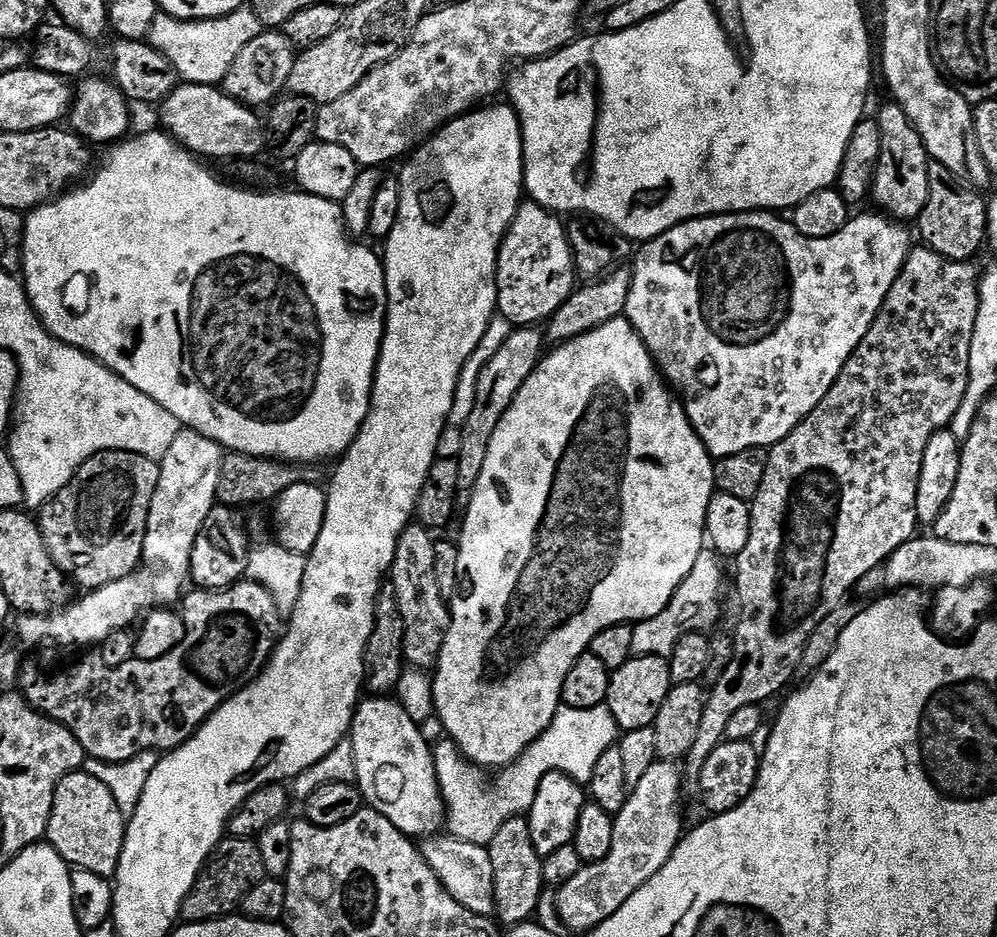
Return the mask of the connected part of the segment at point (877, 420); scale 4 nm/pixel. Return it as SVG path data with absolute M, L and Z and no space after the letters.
M927 246L913 247L909 252L894 286L890 286L890 294L886 294L886 302L878 310L866 338L854 350L854 354L846 362L842 374L830 386L826 398L814 406L814 410L804 421L786 438L772 445L768 449L768 461L766 462L766 474L762 474L762 487L758 494L750 502L752 517L750 518L750 542L746 542L746 550L742 550L740 556L735 557L736 586L734 592L742 600L741 617L738 621L737 636L734 642L733 661L726 667L722 678L716 685L710 688L706 696L704 713L702 714L702 726L698 726L698 738L694 738L694 746L689 750L686 763L682 772L692 782L699 781L702 766L706 766L706 758L719 744L724 743L724 731L726 722L730 722L730 714L742 710L742 706L763 705L764 700L776 696L792 680L792 675L797 675L802 658L802 650L806 650L806 642L810 634L814 634L814 626L830 614L839 604L849 599L848 591L859 580L864 580L872 571L879 569L902 546L917 535L918 521L916 518L916 499L918 498L918 478L922 474L922 458L926 454L926 446L934 434L945 431L952 423L952 419L958 413L962 400L966 396L968 367L970 366L971 338L974 337L975 318L978 315L979 306L979 282L981 273L975 268L975 263L966 260L947 260L942 254Z

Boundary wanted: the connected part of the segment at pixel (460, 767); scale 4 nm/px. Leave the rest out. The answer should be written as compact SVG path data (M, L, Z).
M607 703L586 710L560 707L547 730L512 764L499 769L495 773L496 780L491 780L485 769L465 758L453 740L440 739L434 744L432 757L444 800L447 831L462 842L489 845L504 822L512 817L523 817L532 809L534 794L538 794L538 786L542 786L546 774L561 772L579 784L591 785L598 758L617 744L618 729Z

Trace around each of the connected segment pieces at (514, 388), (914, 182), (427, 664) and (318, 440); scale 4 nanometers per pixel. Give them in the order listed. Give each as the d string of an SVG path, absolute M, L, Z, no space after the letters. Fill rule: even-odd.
M516 326L502 342L498 354L482 366L478 374L478 390L474 390L474 410L470 410L470 418L462 426L462 452L458 459L458 494L456 503L467 506L472 500L472 491L476 488L482 466L486 463L486 453L490 451L490 438L494 438L494 430L498 430L498 422L502 422L502 414L510 410L510 402L514 402L514 394L522 390L526 378L534 374L540 361L546 355L546 336L536 326Z
M888 102L880 113L875 113L874 118L878 122L878 130L882 130L882 154L878 157L878 170L872 183L871 199L876 200L875 207L881 213L897 222L919 221L930 190L930 157L926 146L916 127L910 122L906 110L902 110L899 104Z
M419 522L409 523L398 538L398 550L390 573L390 586L396 592L398 606L404 623L404 659L413 669L435 669L442 654L444 639L448 633L450 604L444 600L438 588L437 575L434 570L433 533Z
M157 130L157 132L148 132L145 136L133 135L131 138L125 138L107 149L108 157L104 160L104 165L100 169L97 167L91 173L87 182L73 187L58 196L47 204L41 204L39 208L33 208L27 213L24 221L24 267L22 269L22 283L24 290L28 294L28 300L32 304L32 309L42 323L44 328L54 338L74 346L78 350L87 352L88 355L96 357L101 364L107 366L111 372L117 372L130 386L142 390L154 402L158 402L174 418L180 420L185 429L202 434L206 438L216 441L221 448L228 452L241 452L247 456L266 456L269 460L283 460L290 464L301 466L312 466L316 460L328 460L339 458L347 452L348 447L354 442L354 438L360 433L362 422L370 410L372 401L372 379L376 377L376 363L380 357L380 343L384 340L384 320L388 316L388 291L384 285L384 266L379 255L376 256L368 248L359 248L359 243L353 242L348 233L344 230L344 213L341 205L335 200L318 198L311 196L308 192L291 190L292 192L252 192L256 190L245 190L243 187L235 188L232 184L227 184L224 180L219 180L208 168L203 168L201 161L193 156L186 148L180 147L167 132Z

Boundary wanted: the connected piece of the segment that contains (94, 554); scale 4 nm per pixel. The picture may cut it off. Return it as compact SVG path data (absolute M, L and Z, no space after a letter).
M99 452L89 458L86 463L74 474L74 478L68 483L58 495L49 500L38 512L38 523L40 533L46 542L48 552L54 558L54 562L64 571L65 576L72 581L73 585L84 587L84 590L101 588L110 582L118 582L118 578L126 578L141 567L144 558L144 543L146 542L146 526L150 518L150 502L154 502L154 490L158 490L158 478L160 477L160 466L157 461L146 458L142 454L133 452Z

